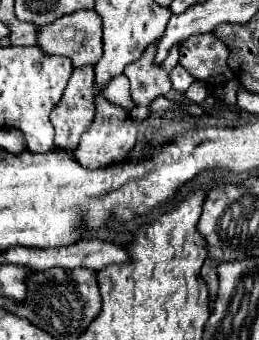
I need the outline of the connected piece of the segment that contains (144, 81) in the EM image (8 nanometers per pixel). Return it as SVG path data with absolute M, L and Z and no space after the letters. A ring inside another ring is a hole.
M149 45L141 55L141 59L125 67L125 75L131 83L131 99L135 103L135 107L129 111L129 117L135 123L147 121L153 99L167 95L167 91L171 89L169 71L177 65L179 59L177 47L171 49L169 57L161 65L153 65L153 55L155 55L155 45Z

